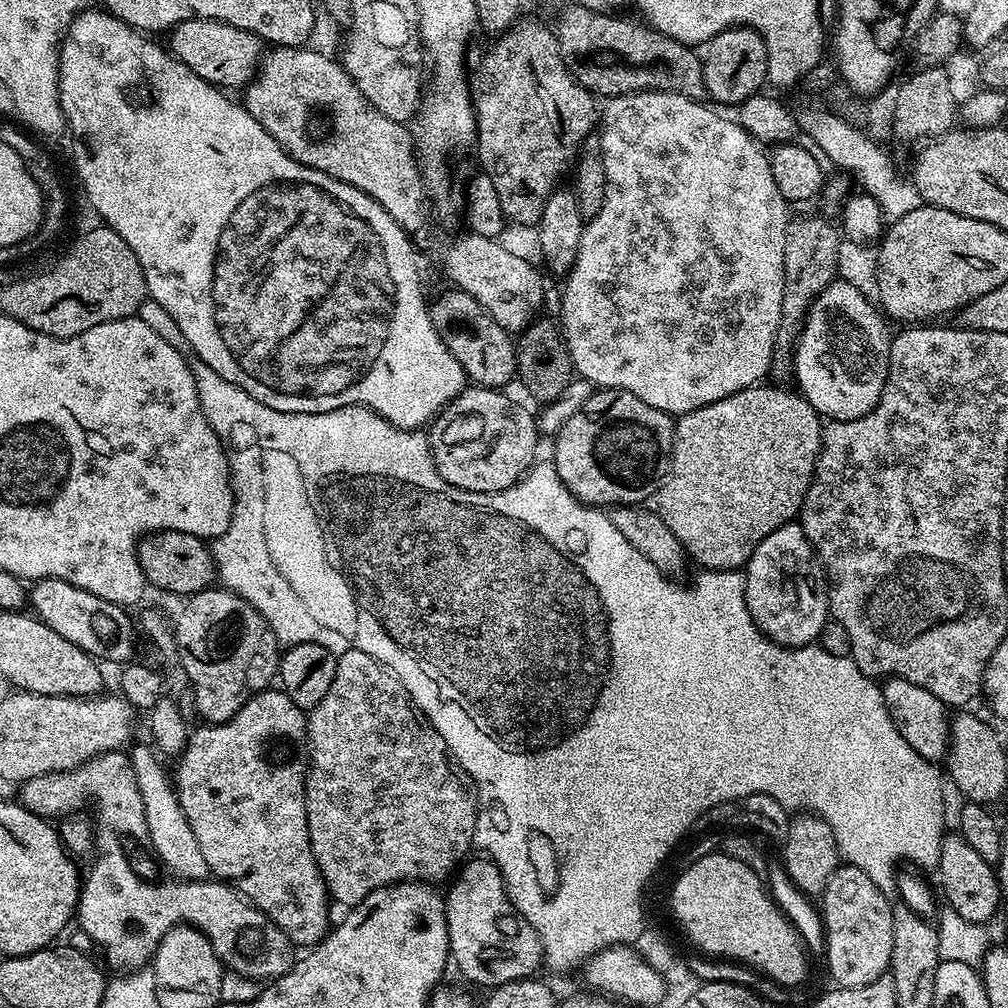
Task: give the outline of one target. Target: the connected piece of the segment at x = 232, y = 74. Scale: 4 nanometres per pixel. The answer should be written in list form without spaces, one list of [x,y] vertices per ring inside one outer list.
[[[187,20],[171,29],[169,36],[172,37],[166,40],[166,44],[173,56],[177,56],[183,64],[190,66],[190,70],[194,70],[194,74],[198,74],[198,78],[224,90],[247,88],[262,63],[260,37],[254,35],[250,30],[242,30],[238,26],[230,26],[226,22]]]

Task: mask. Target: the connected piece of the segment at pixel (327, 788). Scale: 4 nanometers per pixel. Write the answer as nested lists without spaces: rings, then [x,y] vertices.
[[[348,646],[344,651],[339,653],[336,662],[336,673],[334,674],[334,683],[330,686],[330,690],[326,692],[326,698],[322,698],[322,702],[318,702],[318,706],[314,706],[306,716],[308,722],[308,743],[306,745],[306,755],[308,757],[308,777],[306,778],[306,786],[304,793],[306,794],[306,822],[308,823],[308,833],[310,834],[310,846],[312,853],[316,856],[316,862],[320,866],[320,873],[324,878],[324,884],[328,887],[328,895],[333,901],[336,900],[343,906],[351,906],[360,904],[368,897],[371,892],[379,888],[385,888],[391,884],[399,884],[401,880],[415,881],[419,878],[424,882],[440,882],[443,876],[451,877],[457,871],[458,865],[469,855],[468,851],[473,851],[474,841],[476,839],[476,813],[478,811],[478,797],[476,794],[476,786],[472,783],[470,774],[465,772],[463,768],[457,766],[446,746],[446,742],[442,738],[442,734],[438,734],[438,730],[434,730],[434,726],[425,718],[424,713],[417,708],[416,703],[410,698],[410,694],[406,690],[406,686],[402,686],[402,682],[395,674],[385,668],[383,664],[379,664],[374,658],[370,658],[370,654],[362,654],[362,650]]]

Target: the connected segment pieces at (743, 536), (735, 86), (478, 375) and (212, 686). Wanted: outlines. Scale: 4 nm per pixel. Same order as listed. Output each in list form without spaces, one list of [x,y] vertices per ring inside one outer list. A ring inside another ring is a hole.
[[[761,382],[741,392],[735,392],[718,402],[710,402],[698,410],[690,410],[675,421],[674,438],[672,439],[672,464],[668,467],[668,476],[664,479],[664,484],[654,497],[655,507],[666,522],[666,526],[670,526],[670,530],[684,545],[687,555],[691,559],[693,556],[700,563],[701,569],[714,572],[735,572],[743,569],[754,554],[758,542],[762,542],[762,538],[774,534],[774,530],[778,530],[783,524],[793,523],[799,517],[800,507],[804,505],[808,488],[812,484],[812,477],[816,474],[816,461],[820,458],[821,443],[822,417],[820,413],[814,410],[814,406],[810,406],[808,399],[799,391],[790,392],[782,388],[771,388],[768,382]]]
[[[728,28],[719,32],[706,45],[708,57],[703,57],[704,90],[709,101],[740,106],[765,87],[768,79],[766,42],[752,28]]]
[[[459,290],[451,291],[452,292],[442,293],[436,301],[431,301],[430,304],[432,325],[440,336],[440,341],[448,348],[450,354],[454,354],[454,358],[458,358],[458,366],[462,366],[465,377],[467,377],[473,385],[497,390],[507,389],[507,384],[510,383],[511,380],[515,381],[517,379],[516,346],[513,337],[505,328],[498,326],[498,322],[494,322],[492,315],[490,315],[478,301],[474,298],[470,298],[470,294]]]
[[[209,586],[204,591],[187,597],[181,604],[184,605],[176,620],[174,616],[174,656],[180,659],[180,664],[192,683],[190,694],[196,699],[199,719],[210,724],[221,724],[234,718],[234,714],[238,714],[238,710],[242,710],[242,706],[246,706],[252,696],[265,691],[271,685],[268,683],[277,679],[282,645],[274,630],[270,630],[266,618],[262,618],[262,614],[258,614],[258,610],[250,606],[250,602],[223,587]]]

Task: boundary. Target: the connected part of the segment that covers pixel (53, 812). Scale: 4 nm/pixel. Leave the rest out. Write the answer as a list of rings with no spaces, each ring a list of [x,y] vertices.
[[[117,750],[115,752],[106,752],[103,756],[96,756],[92,760],[88,760],[85,764],[80,764],[77,768],[71,768],[69,772],[51,772],[45,776],[35,776],[32,780],[23,781],[22,787],[24,788],[20,792],[19,799],[22,801],[24,807],[29,808],[31,812],[36,813],[37,816],[43,816],[45,818],[68,818],[73,814],[81,811],[80,807],[83,804],[92,803],[91,815],[94,817],[94,844],[98,849],[100,848],[101,856],[97,858],[92,864],[92,869],[86,872],[86,879],[80,886],[80,900],[76,904],[76,911],[74,913],[75,919],[80,920],[80,932],[83,935],[92,939],[93,945],[98,949],[104,948],[104,960],[103,963],[109,964],[112,968],[117,968],[117,973],[127,974],[133,970],[140,970],[145,967],[151,961],[152,957],[156,955],[156,948],[162,942],[162,938],[169,930],[176,927],[177,924],[186,924],[196,928],[200,932],[203,932],[208,937],[208,941],[212,943],[212,949],[220,957],[221,961],[233,973],[245,978],[254,980],[257,982],[272,982],[275,981],[277,976],[283,976],[294,963],[294,945],[283,930],[276,927],[274,921],[266,914],[262,914],[262,910],[258,910],[252,905],[250,901],[241,892],[237,892],[235,888],[230,884],[223,883],[215,878],[205,878],[203,880],[193,880],[191,882],[177,882],[166,871],[164,865],[157,859],[157,855],[153,852],[153,846],[151,842],[150,830],[147,829],[146,814],[143,810],[142,794],[139,793],[138,782],[135,781],[135,772],[132,769],[131,762],[129,760],[129,753],[124,750]]]

